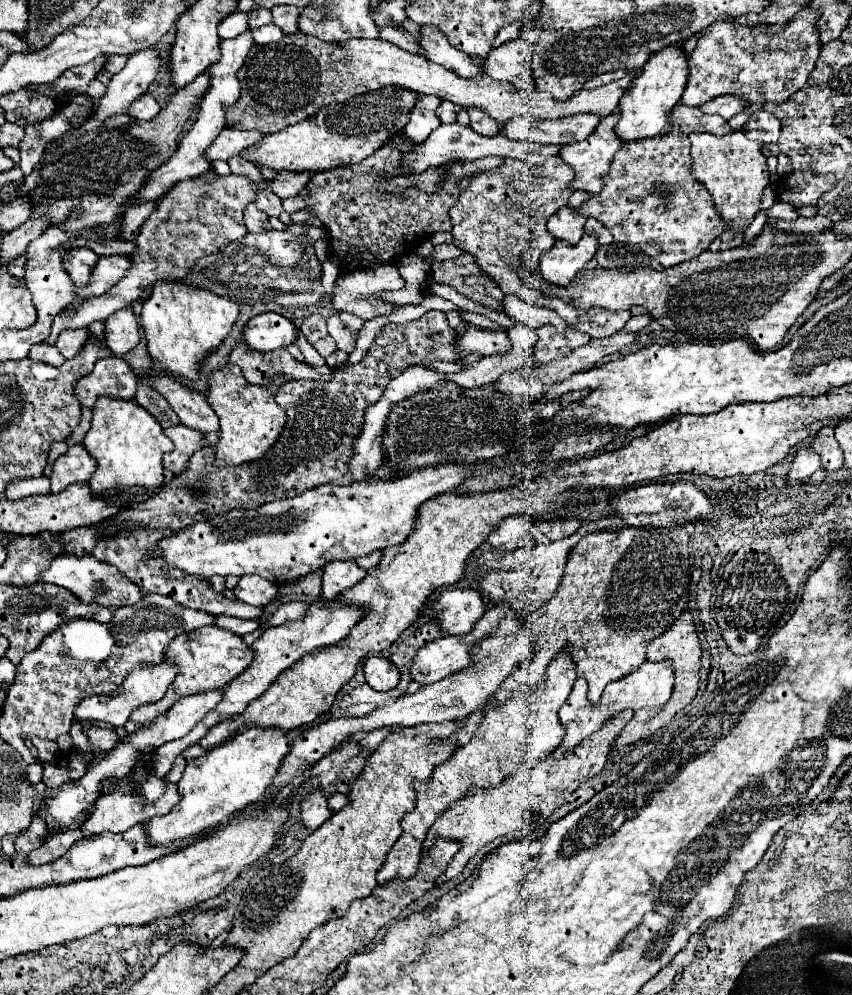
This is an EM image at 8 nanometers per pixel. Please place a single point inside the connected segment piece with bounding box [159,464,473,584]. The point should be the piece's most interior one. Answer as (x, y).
(284, 540)

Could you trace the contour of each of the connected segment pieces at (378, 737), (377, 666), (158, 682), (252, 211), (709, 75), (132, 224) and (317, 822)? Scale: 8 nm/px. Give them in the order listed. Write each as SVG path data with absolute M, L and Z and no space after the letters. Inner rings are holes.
M391 726L391 728L379 728L379 730L375 730L375 732L369 732L359 744L363 746L363 748L371 748L371 750L375 750L377 748L377 744L381 744L383 742L383 738L391 732L391 730L399 730L401 726Z
M369 656L363 664L365 680L375 690L393 690L399 684L399 670L391 660L381 656Z
M161 662L161 664L153 666L153 668L137 668L137 670L133 670L127 676L127 680L123 682L123 686L115 690L115 694L85 698L83 704L79 704L75 708L75 720L81 722L81 724L83 724L83 720L103 720L103 722L109 722L109 724L113 724L117 728L125 726L125 722L129 720L129 716L131 716L133 710L141 708L143 704L151 704L151 702L163 698L163 694L167 692L169 684L175 678L175 674L177 674L177 670L169 662Z
M249 204L245 208L245 226L247 226L249 232L263 232L263 230L271 228L269 226L269 216L265 212L259 212L255 208L255 204Z
M803 8L803 12L797 12L787 24L757 24L757 26L743 26L733 20L725 20L719 24L711 24L707 32L701 32L695 50L689 56L689 80L685 86L685 92L681 96L681 102L687 106L701 106L707 100L721 96L721 94L733 94L745 100L747 104L761 104L765 106L767 102L783 102L787 100L793 92L803 88L807 82L807 76L815 68L821 44L819 36L815 30L819 12Z
M155 202L143 204L143 206L135 206L127 212L125 220L123 220L123 240L131 240L133 232L137 232L137 228L147 220L147 216L155 210Z
M319 792L307 796L303 802L301 802L301 820L303 820L303 826L309 830L309 832L315 832L323 822L327 822L329 818L333 816L333 812L329 810L327 806L327 798Z

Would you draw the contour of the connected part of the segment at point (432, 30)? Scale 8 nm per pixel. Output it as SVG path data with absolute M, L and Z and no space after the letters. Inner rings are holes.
M435 26L421 28L421 42L419 44L421 44L427 60L441 64L443 68L455 72L457 76L463 76L465 80L471 76L485 74L485 70L475 66L475 62L465 52L459 52L457 48L453 48Z

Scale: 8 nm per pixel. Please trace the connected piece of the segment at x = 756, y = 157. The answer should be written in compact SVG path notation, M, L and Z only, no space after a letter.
M741 130L723 138L715 138L707 132L691 134L689 138L695 180L701 182L713 196L715 210L719 212L725 230L743 232L761 210L761 196L765 186L769 186L769 168L765 164L761 144L747 140Z

